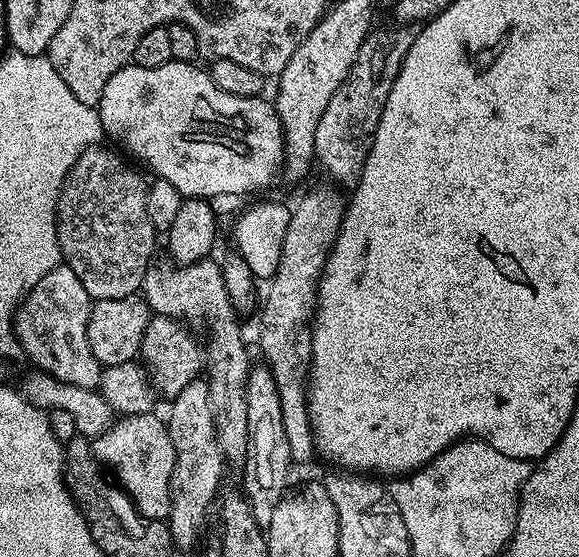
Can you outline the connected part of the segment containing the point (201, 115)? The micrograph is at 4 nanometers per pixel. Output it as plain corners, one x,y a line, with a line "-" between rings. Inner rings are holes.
169,61
164,63
164,67
140,67
136,64
123,65
112,79
104,86
104,95
100,103
96,106
98,118
102,124
102,132
108,138
119,141
128,152
134,157
139,157
148,168
154,172
155,178
172,183
176,191
184,199
215,199
222,197
225,193
250,193
257,185
270,185
274,181
274,176
279,176
284,165
284,146
282,144
282,124
278,118
278,113
274,110
273,104
269,100
265,101
265,96
241,97
240,95
228,95
228,91
220,91
216,83
212,83
209,72
205,68
197,69
197,64
189,61

